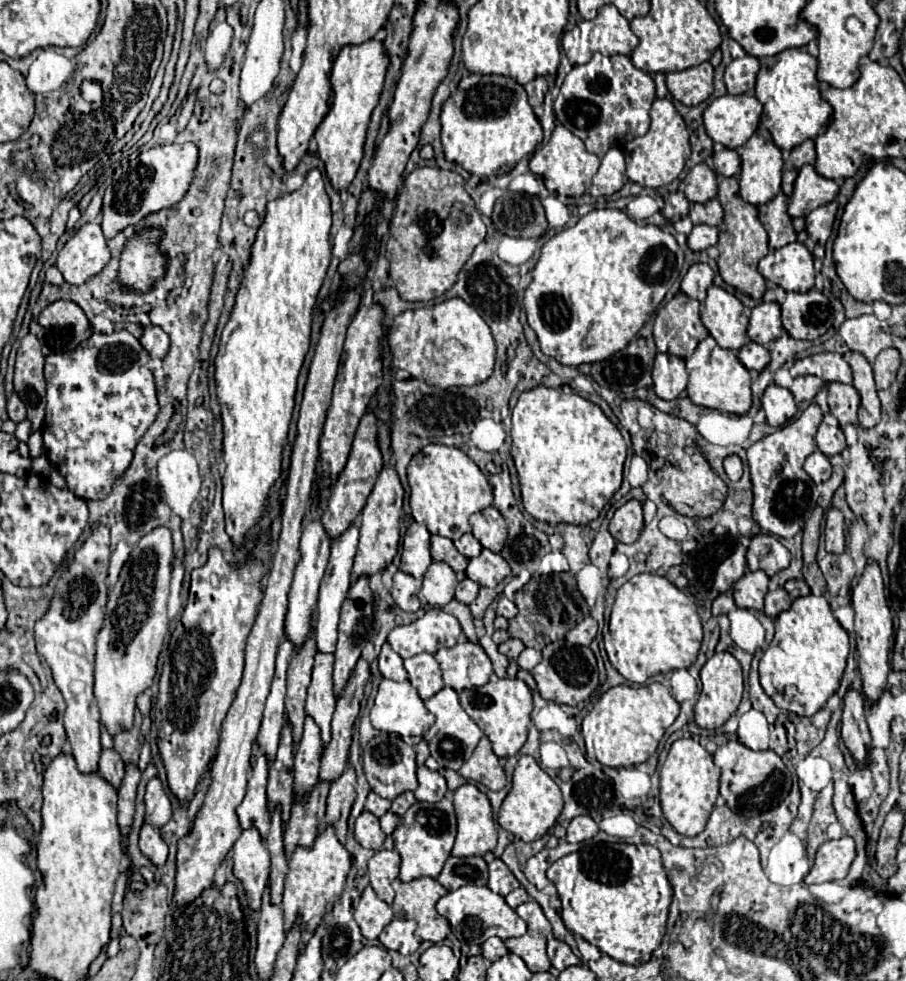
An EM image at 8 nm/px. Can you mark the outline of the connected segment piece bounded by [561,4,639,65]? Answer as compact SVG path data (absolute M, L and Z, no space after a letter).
M603 6L595 20L583 21L572 30L566 31L561 40L561 46L572 65L582 65L592 57L593 52L601 52L603 56L615 54L631 54L633 48L639 44L637 36L629 30L629 22L619 14L617 8Z

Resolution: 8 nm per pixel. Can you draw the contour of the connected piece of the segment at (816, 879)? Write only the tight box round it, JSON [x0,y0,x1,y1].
[805,836,855,884]

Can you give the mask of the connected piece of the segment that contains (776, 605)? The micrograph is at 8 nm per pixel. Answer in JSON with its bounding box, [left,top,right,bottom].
[763,588,791,618]

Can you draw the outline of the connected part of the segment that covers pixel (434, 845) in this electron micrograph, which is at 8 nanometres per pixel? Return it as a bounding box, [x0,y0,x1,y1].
[393,798,457,882]

